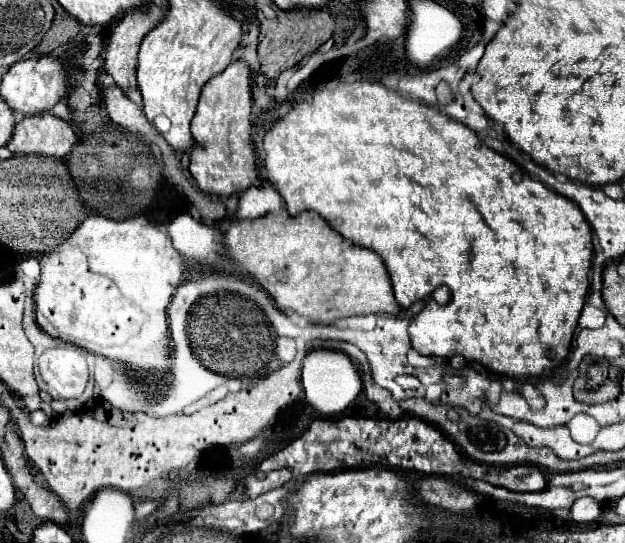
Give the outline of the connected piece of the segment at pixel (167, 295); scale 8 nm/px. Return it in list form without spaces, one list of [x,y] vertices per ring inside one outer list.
[[[91,215],[71,233],[71,237],[67,237],[59,247],[51,249],[41,259],[41,281],[35,289],[35,303],[37,303],[35,313],[37,313],[37,319],[39,319],[39,327],[45,333],[49,333],[51,337],[67,341],[67,343],[75,343],[75,345],[79,345],[79,347],[83,347],[91,353],[97,353],[97,355],[103,355],[103,357],[109,357],[109,359],[115,357],[119,361],[129,363],[131,367],[133,365],[143,365],[143,361],[147,361],[147,357],[151,357],[151,349],[163,347],[165,341],[169,339],[165,309],[171,303],[171,297],[173,297],[179,281],[183,281],[187,277],[187,269],[189,267],[183,263],[183,257],[173,249],[171,237],[163,229],[157,229],[155,223],[147,222],[145,216],[132,217],[125,219],[125,221],[113,221],[113,219],[107,219],[107,217],[101,217],[101,215]]]

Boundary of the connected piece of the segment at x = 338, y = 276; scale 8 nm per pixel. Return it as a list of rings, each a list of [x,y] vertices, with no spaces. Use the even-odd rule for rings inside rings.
[[[273,211],[259,219],[235,219],[225,233],[225,245],[227,255],[241,265],[241,273],[255,277],[285,313],[303,315],[311,323],[335,323],[351,315],[401,313],[383,259],[375,251],[343,239],[315,211],[299,215]]]

